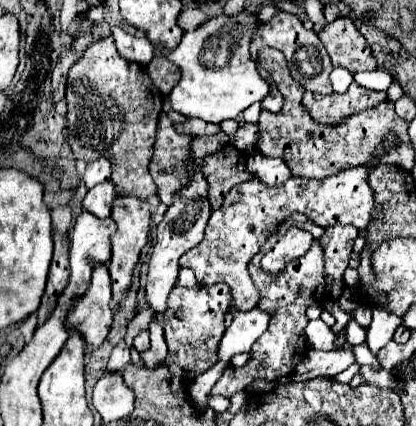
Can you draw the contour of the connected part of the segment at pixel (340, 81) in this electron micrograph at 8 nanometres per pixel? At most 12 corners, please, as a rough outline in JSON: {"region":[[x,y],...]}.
{"region":[[334,66],[330,80],[336,92],[346,92],[354,76],[344,66]]}

